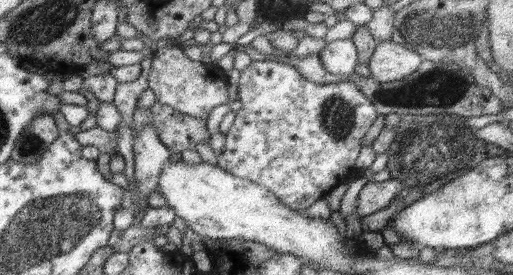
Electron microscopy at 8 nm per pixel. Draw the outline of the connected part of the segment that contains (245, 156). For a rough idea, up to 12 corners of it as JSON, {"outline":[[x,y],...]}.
{"outline":[[240,71],[218,167],[311,207],[377,119],[353,83]]}

